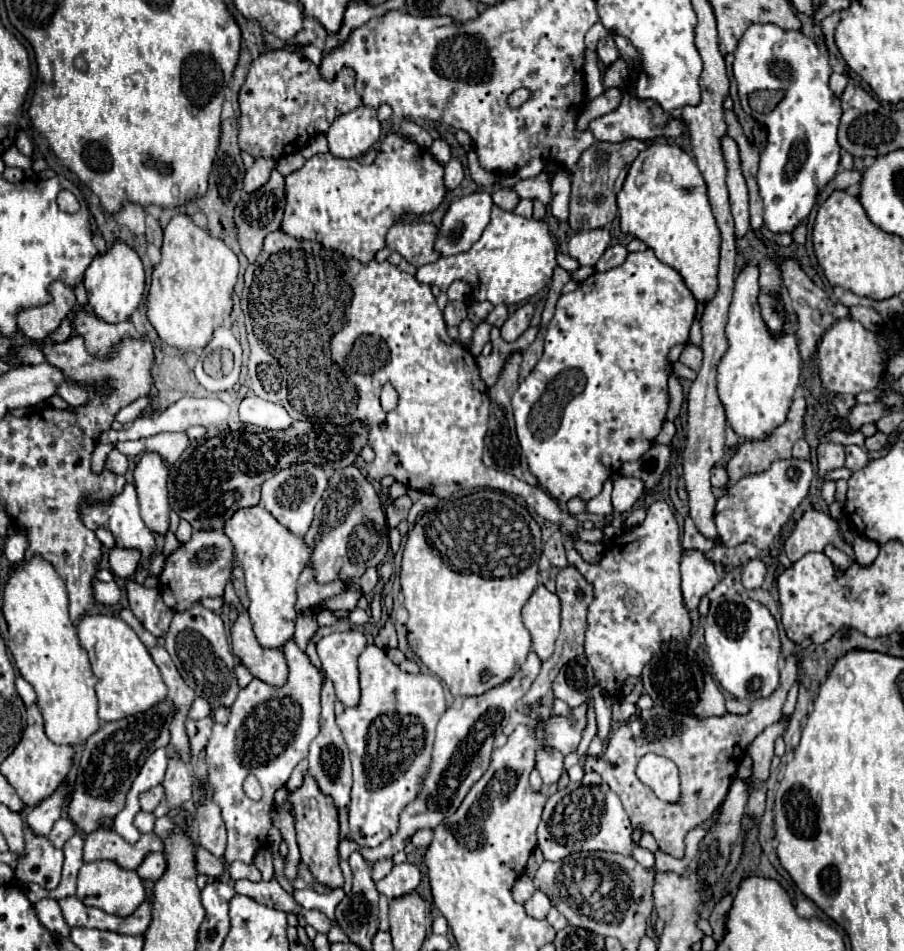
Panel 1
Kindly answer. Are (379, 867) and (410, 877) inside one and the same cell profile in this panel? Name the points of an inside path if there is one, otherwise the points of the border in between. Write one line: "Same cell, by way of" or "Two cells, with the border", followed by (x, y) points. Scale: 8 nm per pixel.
Two cells, with the border (376, 884), (378, 884), (382, 879), (384, 879), (384, 877), (386, 877), (386, 875), (388, 875), (388, 873), (390, 873), (392, 867), (395, 864)

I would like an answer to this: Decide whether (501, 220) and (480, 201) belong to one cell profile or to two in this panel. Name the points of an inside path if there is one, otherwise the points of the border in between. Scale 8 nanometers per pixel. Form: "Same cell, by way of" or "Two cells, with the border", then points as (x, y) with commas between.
Two cells, with the border (439, 258), (451, 257), (470, 249), (480, 239), (484, 229), (490, 223), (491, 210), (494, 204)

